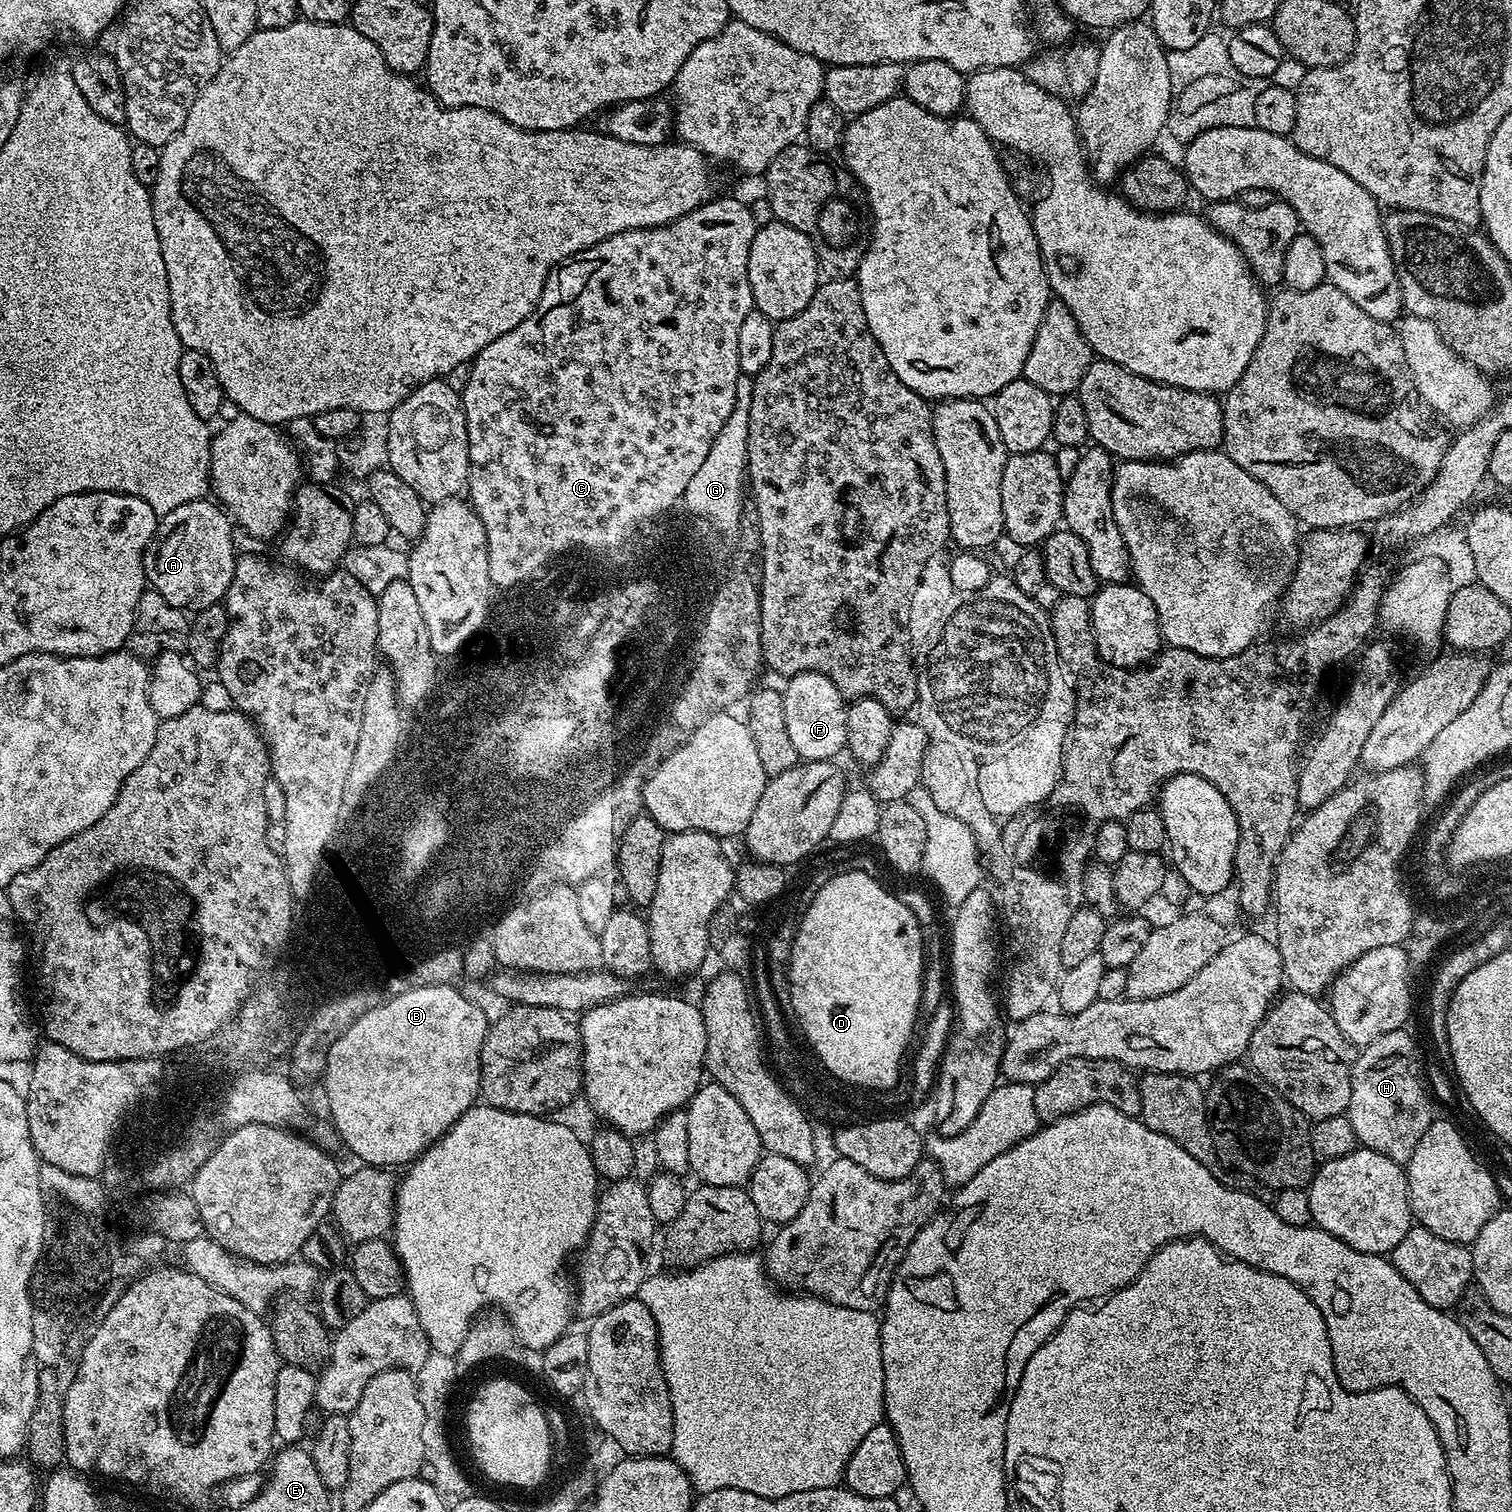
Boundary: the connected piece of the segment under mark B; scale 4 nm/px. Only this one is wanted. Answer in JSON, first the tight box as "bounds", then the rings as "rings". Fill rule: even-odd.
{"bounds":[322,984,490,1166],"rings":[[[420,984],[412,986],[408,992],[401,993],[398,997],[386,1001],[376,1007],[371,1007],[368,1012],[358,1019],[355,1026],[349,1026],[346,1034],[338,1038],[336,1052],[329,1052],[331,1071],[328,1077],[322,1081],[322,1085],[330,1098],[330,1111],[332,1124],[341,1138],[343,1147],[349,1148],[354,1155],[368,1166],[393,1166],[401,1164],[407,1166],[420,1155],[424,1149],[436,1143],[440,1137],[445,1136],[454,1126],[454,1122],[468,1108],[477,1103],[480,1096],[480,1051],[484,1045],[484,1039],[490,1027],[490,1020],[484,1017],[484,1012],[476,1004],[471,1004],[460,993],[459,987],[451,984]]]}

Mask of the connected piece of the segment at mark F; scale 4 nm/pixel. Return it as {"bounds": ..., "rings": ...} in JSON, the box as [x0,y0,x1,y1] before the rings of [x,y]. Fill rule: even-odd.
{"bounds":[782,672,846,761],"rings":[[[799,672],[785,684],[788,685],[782,688],[782,695],[786,734],[790,734],[790,743],[794,746],[797,757],[801,761],[832,760],[839,752],[843,753],[846,748],[846,700],[834,686],[834,682],[817,672]]]}

